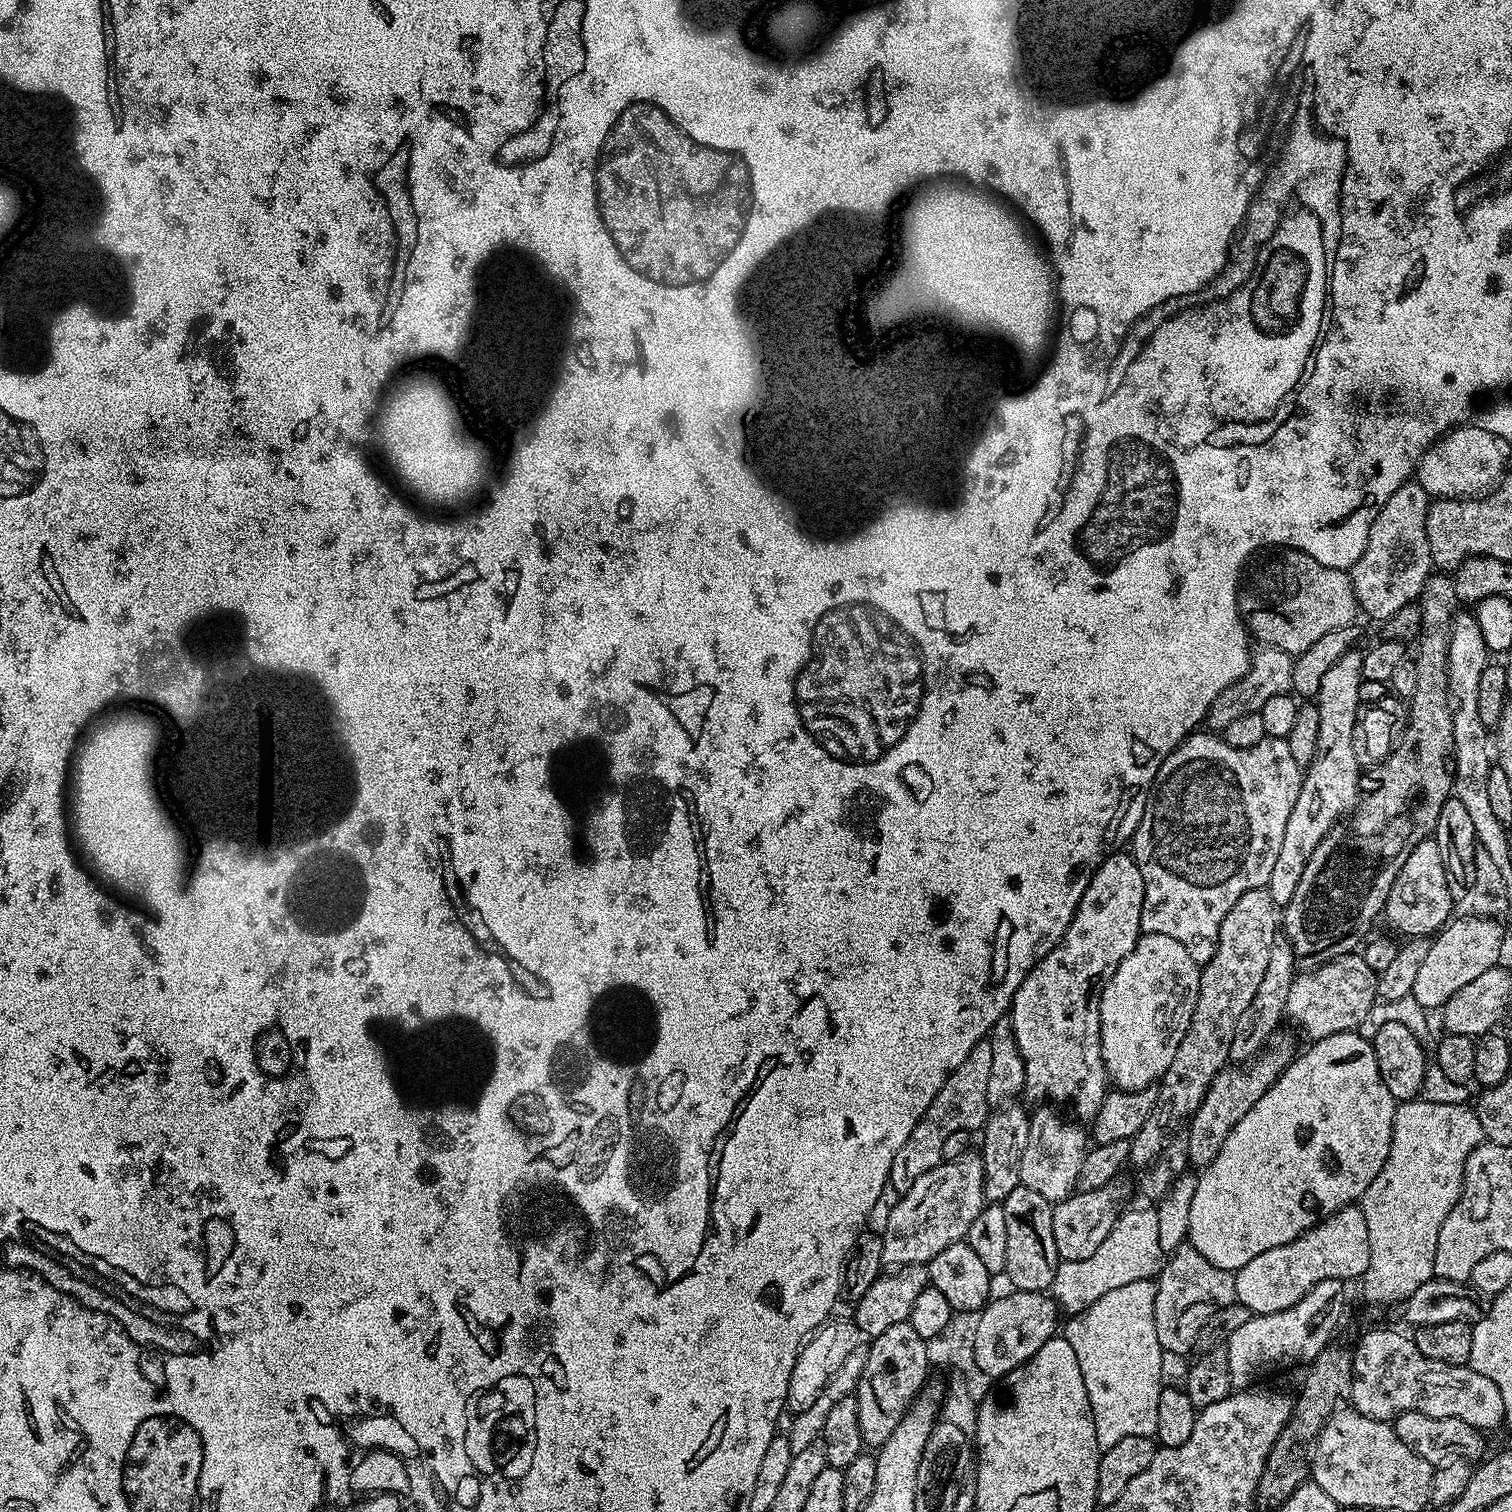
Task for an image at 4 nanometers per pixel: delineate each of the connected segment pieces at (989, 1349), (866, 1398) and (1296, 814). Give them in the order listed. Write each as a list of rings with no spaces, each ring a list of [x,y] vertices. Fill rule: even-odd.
[[[1009,1291],[1009,1296],[989,1299],[979,1319],[978,1334],[974,1341],[974,1359],[978,1367],[990,1377],[1002,1378],[1022,1362],[1026,1362],[1046,1342],[1057,1335],[1056,1312],[1058,1305],[1051,1295],[1043,1292]]]
[[[898,1322],[898,1326],[889,1326],[886,1330],[882,1330],[882,1334],[871,1337],[869,1344],[872,1345],[868,1348],[868,1357],[862,1360],[860,1381],[854,1395],[858,1402],[858,1430],[869,1449],[879,1450],[886,1442],[886,1438],[894,1434],[895,1427],[898,1426],[898,1422],[902,1422],[909,1406],[925,1389],[923,1386],[928,1380],[930,1365],[926,1356],[927,1341],[918,1338],[914,1326],[910,1326],[908,1322]]]
[[[1356,651],[1342,653],[1340,661],[1322,674],[1322,682],[1314,697],[1318,710],[1318,750],[1303,773],[1298,799],[1286,821],[1286,834],[1282,834],[1282,850],[1278,850],[1278,859],[1266,885],[1277,906],[1287,906],[1290,898],[1294,898],[1294,886],[1298,886],[1298,878],[1302,878],[1310,854],[1314,854],[1318,842],[1326,838],[1328,831],[1341,823],[1340,816],[1347,817],[1355,809],[1362,795],[1362,766],[1354,754],[1354,722],[1362,707],[1358,690],[1364,652]]]

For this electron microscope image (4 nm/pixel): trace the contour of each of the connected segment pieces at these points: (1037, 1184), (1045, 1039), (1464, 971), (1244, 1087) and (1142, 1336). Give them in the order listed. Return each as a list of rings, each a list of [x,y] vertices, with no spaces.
[[[1040,1106],[1037,1112],[1031,1113],[1029,1122],[1029,1133],[1027,1135],[1026,1150],[1022,1153],[1021,1180],[1020,1183],[1025,1188],[1034,1190],[1037,1194],[1042,1194],[1042,1198],[1046,1198],[1049,1202],[1057,1200],[1065,1200],[1077,1191],[1076,1183],[1078,1182],[1078,1174],[1082,1170],[1082,1162],[1086,1158],[1090,1147],[1090,1136],[1087,1131],[1084,1132],[1079,1123],[1073,1122],[1071,1119],[1063,1120],[1058,1113],[1055,1112],[1055,1107]]]
[[[1117,850],[1111,856],[1107,856],[1103,862],[1099,864],[1095,872],[1088,880],[1086,890],[1082,894],[1082,898],[1078,902],[1078,910],[1074,914],[1074,918],[1070,922],[1070,926],[1066,930],[1066,934],[1058,942],[1058,946],[1054,946],[1054,950],[1050,950],[1050,954],[1046,954],[1041,960],[1033,966],[1026,974],[1026,978],[1022,978],[1022,986],[1018,986],[1018,990],[1012,999],[1012,1007],[1010,1009],[1010,1021],[1017,1040],[1018,1050],[1021,1051],[1022,1062],[1025,1063],[1025,1084],[1022,1093],[1025,1100],[1040,1100],[1036,1102],[1056,1102],[1052,1100],[1072,1100],[1072,1108],[1076,1111],[1075,1119],[1080,1122],[1090,1122],[1098,1114],[1100,1103],[1110,1091],[1110,1081],[1108,1071],[1104,1065],[1102,1058],[1102,1042],[1100,1041],[1100,999],[1102,998],[1102,990],[1106,986],[1106,982],[1110,982],[1110,978],[1114,978],[1114,974],[1118,970],[1118,966],[1122,962],[1122,958],[1126,958],[1126,954],[1130,954],[1130,950],[1134,950],[1134,946],[1141,938],[1140,923],[1142,922],[1142,902],[1144,901],[1144,879],[1136,865],[1136,859],[1127,851]]]
[[[1462,916],[1445,924],[1428,945],[1426,958],[1414,981],[1416,989],[1448,988],[1457,992],[1466,982],[1474,982],[1478,974],[1486,974],[1486,970],[1497,967],[1501,963],[1500,951],[1504,948],[1504,928],[1500,924],[1499,919],[1478,916]]]
[[[1277,1030],[1268,1039],[1257,1060],[1249,1066],[1228,1066],[1215,1076],[1210,1089],[1206,1092],[1206,1098],[1202,1100],[1198,1110],[1186,1125],[1188,1162],[1193,1169],[1203,1170],[1214,1162],[1214,1158],[1218,1158],[1218,1150],[1222,1150],[1222,1142],[1226,1142],[1230,1130],[1234,1130],[1234,1126],[1246,1115],[1250,1106],[1254,1106],[1258,1098],[1262,1098],[1266,1090],[1295,1059],[1298,1052],[1296,1040],[1292,1035],[1283,1032]]]
[[[1155,1279],[1127,1283],[1098,1298],[1084,1312],[1073,1315],[1062,1328],[1062,1335],[1070,1342],[1086,1382],[1088,1406],[1094,1418],[1098,1447],[1102,1450],[1122,1442],[1122,1438],[1135,1436],[1155,1437],[1158,1426],[1158,1394],[1162,1387],[1166,1353],[1160,1349],[1158,1330],[1154,1330]]]

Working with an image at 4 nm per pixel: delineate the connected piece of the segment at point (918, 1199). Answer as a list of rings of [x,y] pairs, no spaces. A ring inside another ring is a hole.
[[[969,1150],[961,1157],[934,1166],[934,1170],[922,1174],[922,1178],[897,1199],[888,1229],[882,1233],[885,1265],[927,1264],[942,1254],[946,1246],[961,1243],[968,1235],[970,1222],[978,1218],[985,1203],[983,1158],[980,1154]]]

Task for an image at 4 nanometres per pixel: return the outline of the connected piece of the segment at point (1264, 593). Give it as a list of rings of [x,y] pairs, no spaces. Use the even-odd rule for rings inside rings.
[[[1281,548],[1265,556],[1268,557],[1252,573],[1249,571],[1243,577],[1238,593],[1244,625],[1255,639],[1256,636],[1260,639],[1261,645],[1269,644],[1278,650],[1299,654],[1310,650],[1310,646],[1314,646],[1322,634],[1349,627],[1353,623],[1352,619],[1358,616],[1358,601],[1352,577],[1345,569],[1322,566],[1322,562],[1314,562],[1310,554],[1299,552],[1296,548]]]

